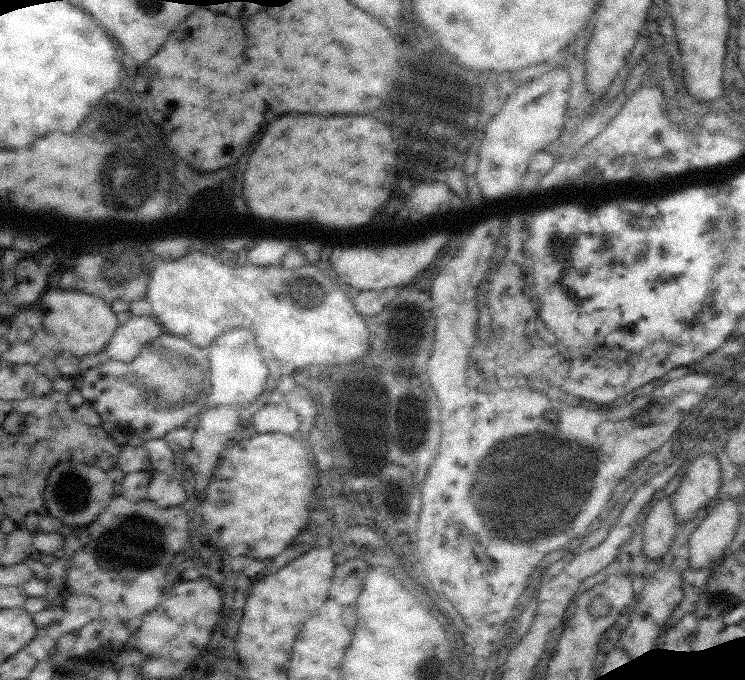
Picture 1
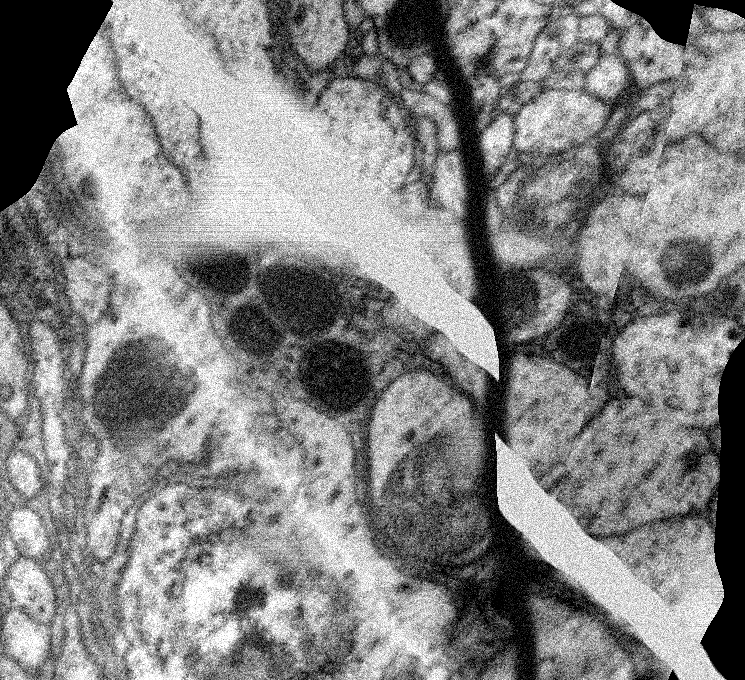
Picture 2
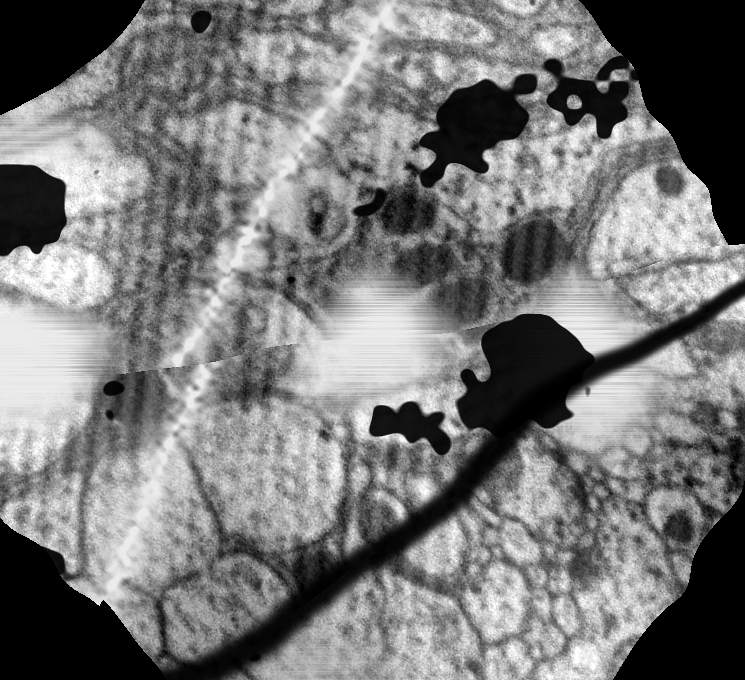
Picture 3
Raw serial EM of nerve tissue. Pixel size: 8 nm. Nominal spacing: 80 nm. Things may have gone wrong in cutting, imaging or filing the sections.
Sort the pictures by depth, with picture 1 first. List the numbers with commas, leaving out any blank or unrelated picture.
1, 2, 3

